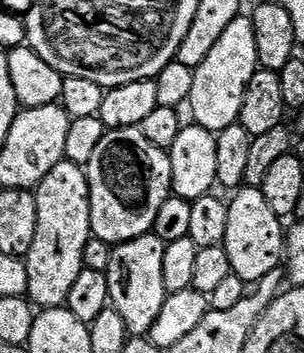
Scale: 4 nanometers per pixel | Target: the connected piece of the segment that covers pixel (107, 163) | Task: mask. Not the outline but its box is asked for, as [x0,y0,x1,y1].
[87,127,173,245]

